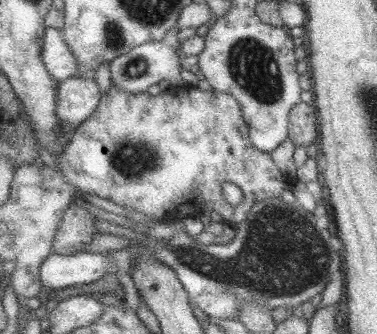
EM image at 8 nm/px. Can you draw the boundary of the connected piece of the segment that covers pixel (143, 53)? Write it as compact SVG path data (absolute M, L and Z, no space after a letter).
M160 40L160 42L144 42L138 46L134 46L126 52L113 58L108 65L110 71L111 86L116 86L118 90L124 92L144 92L148 86L156 86L160 80L178 80L180 76L180 57L178 58L176 50L173 46L168 46Z

